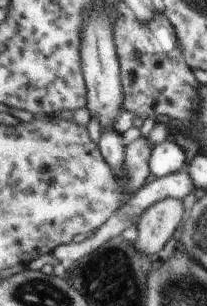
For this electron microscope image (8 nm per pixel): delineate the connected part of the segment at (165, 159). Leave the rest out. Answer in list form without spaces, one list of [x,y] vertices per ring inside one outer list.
[[[164,141],[153,147],[149,156],[149,168],[155,178],[161,178],[186,169],[186,155],[174,141]]]

